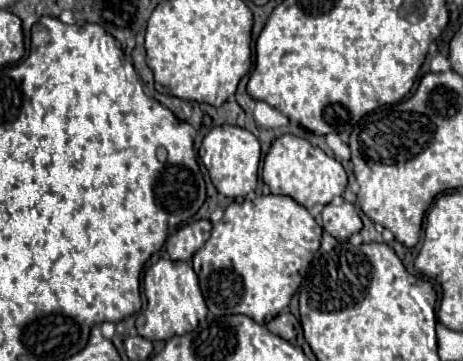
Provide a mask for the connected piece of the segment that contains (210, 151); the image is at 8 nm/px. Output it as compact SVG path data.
M215 126L205 138L199 148L199 158L203 160L211 182L215 188L229 198L247 196L257 188L257 172L259 172L259 160L261 160L261 144L255 134L241 126Z

